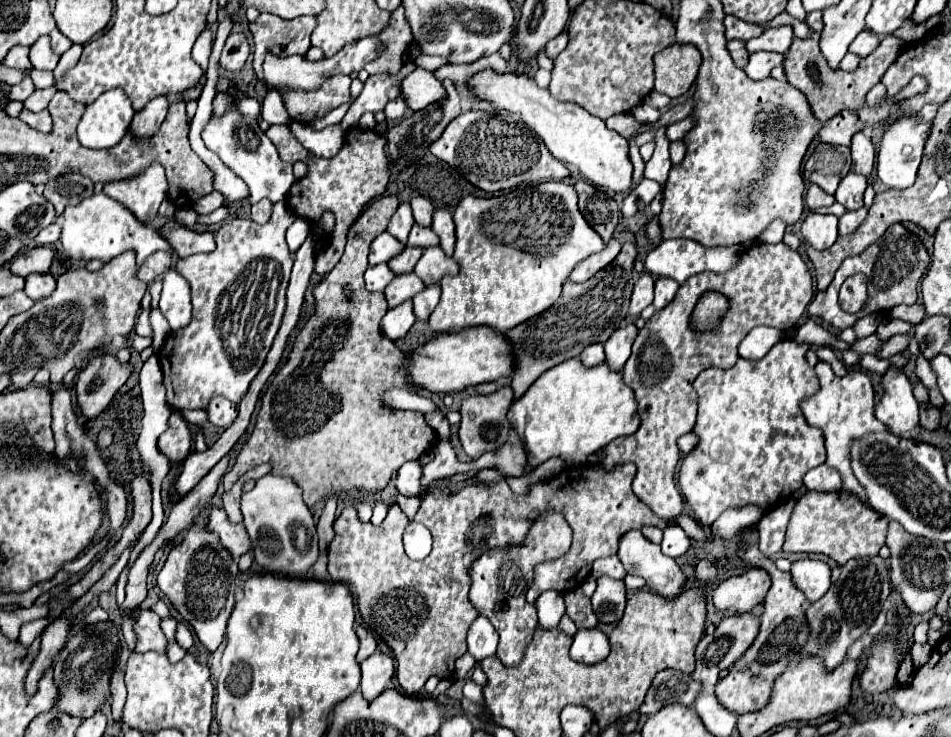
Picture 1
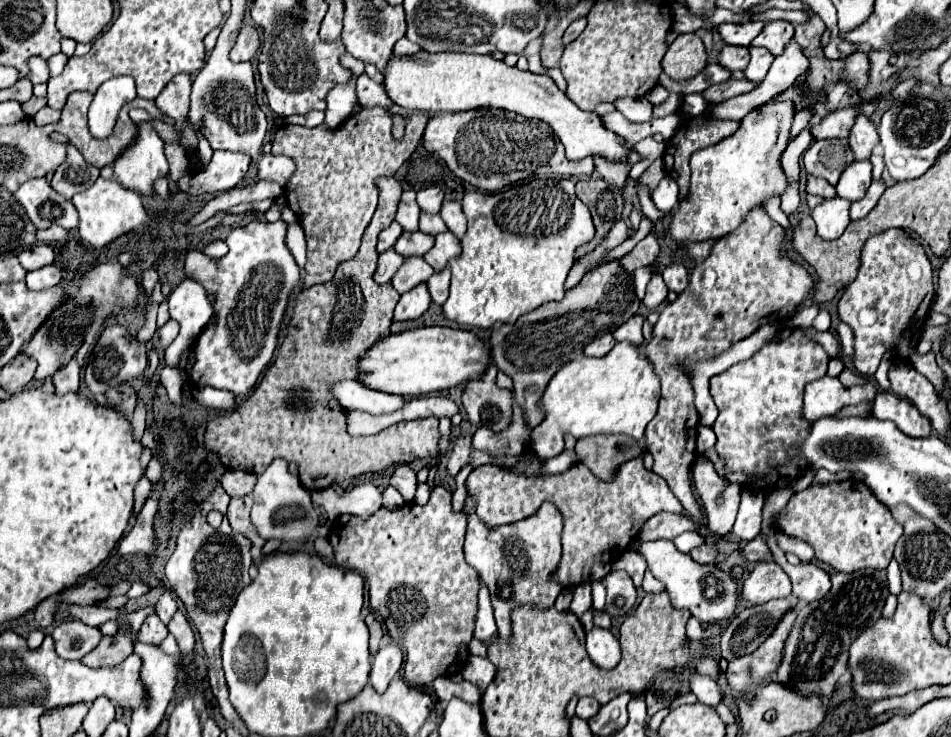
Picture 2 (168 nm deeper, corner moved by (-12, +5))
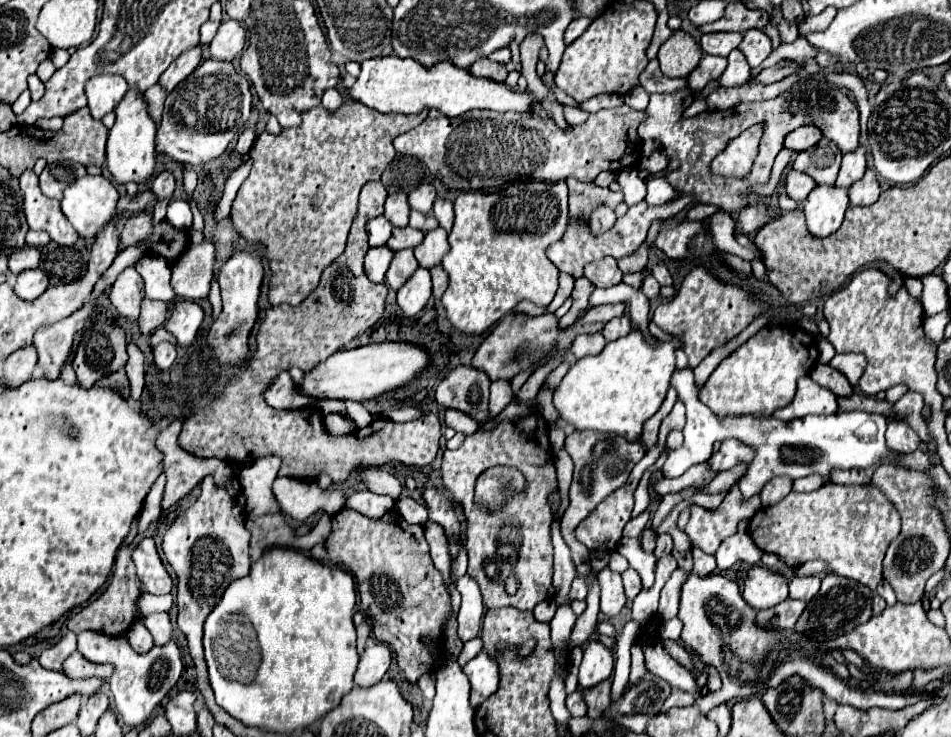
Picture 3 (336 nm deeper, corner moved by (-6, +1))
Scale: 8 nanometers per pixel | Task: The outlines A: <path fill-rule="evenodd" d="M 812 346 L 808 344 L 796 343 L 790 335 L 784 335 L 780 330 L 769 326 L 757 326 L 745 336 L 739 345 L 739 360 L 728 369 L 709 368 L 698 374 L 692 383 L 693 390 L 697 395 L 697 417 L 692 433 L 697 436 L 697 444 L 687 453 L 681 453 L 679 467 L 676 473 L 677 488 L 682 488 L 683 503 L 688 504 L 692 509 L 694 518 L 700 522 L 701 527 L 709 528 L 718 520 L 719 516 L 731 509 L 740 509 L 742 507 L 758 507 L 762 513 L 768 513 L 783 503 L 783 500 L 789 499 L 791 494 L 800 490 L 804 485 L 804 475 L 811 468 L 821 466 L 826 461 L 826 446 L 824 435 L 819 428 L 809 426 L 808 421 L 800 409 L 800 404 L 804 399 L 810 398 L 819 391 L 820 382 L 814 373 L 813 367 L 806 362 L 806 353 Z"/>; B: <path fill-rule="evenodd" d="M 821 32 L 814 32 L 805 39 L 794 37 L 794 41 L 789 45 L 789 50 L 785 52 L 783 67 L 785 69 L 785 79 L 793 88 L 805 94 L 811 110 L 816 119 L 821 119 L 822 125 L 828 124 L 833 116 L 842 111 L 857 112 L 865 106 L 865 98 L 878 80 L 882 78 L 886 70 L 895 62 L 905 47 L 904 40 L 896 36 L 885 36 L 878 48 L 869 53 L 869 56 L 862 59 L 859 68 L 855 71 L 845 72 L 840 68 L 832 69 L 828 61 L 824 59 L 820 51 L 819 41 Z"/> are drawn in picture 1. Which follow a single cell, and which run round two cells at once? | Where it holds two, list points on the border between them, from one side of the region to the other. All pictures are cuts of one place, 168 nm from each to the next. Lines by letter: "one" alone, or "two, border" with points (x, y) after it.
A: two, border (785, 335), (762, 357), (740, 357)
B: one

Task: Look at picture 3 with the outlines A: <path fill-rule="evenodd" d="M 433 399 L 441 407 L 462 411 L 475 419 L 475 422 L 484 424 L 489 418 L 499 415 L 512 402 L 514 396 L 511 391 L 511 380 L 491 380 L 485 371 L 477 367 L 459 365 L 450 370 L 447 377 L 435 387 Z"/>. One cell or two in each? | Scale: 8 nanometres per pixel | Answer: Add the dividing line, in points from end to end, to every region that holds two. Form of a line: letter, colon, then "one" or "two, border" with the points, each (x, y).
A: two, border (493, 380), (488, 387), (489, 417)

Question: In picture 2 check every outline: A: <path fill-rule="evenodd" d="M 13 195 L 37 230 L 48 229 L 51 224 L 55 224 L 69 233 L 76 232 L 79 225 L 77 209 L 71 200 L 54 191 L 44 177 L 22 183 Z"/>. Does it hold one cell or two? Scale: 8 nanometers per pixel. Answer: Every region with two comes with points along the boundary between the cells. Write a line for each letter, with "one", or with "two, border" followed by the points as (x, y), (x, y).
A: one

